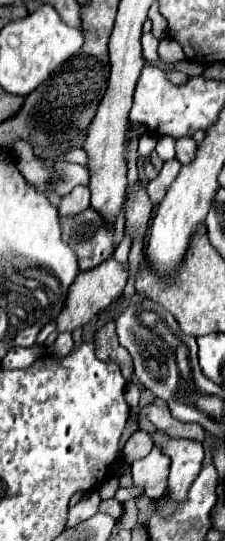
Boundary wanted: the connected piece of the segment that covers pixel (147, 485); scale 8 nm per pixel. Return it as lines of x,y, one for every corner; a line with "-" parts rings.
155,445
145,459
139,459
131,465
133,483
143,491
143,495
147,495
153,501
157,501
165,495
169,463
171,461
163,453
163,449
159,445

